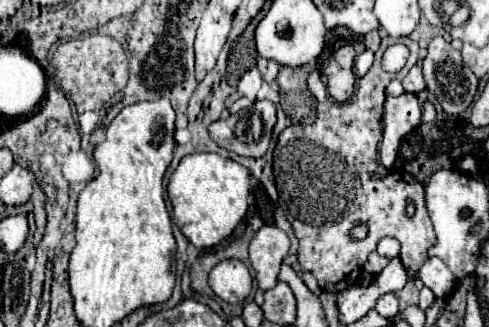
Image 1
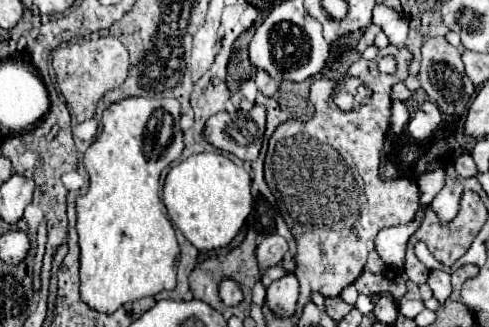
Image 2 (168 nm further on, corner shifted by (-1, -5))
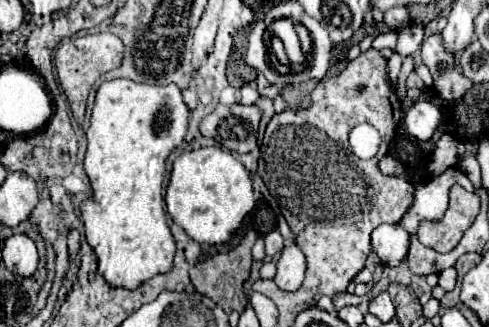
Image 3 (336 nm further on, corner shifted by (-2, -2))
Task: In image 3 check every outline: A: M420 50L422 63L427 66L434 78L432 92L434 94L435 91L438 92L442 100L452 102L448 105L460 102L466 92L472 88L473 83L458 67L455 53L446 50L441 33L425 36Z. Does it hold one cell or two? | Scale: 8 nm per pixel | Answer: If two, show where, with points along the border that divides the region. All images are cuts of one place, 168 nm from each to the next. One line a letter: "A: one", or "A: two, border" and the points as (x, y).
A: one

